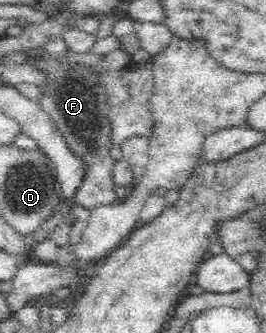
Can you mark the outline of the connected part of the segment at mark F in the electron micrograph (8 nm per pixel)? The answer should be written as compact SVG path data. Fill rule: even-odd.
M44 50L29 52L26 63L35 72L44 75L42 84L37 86L41 97L36 104L47 114L53 128L63 137L64 144L72 155L78 157L82 163L84 174L76 189L74 203L89 210L118 203L112 180L115 161L109 154L112 149L109 94L107 88L101 84L99 72L93 65L57 61L55 57L51 57L51 53Z

